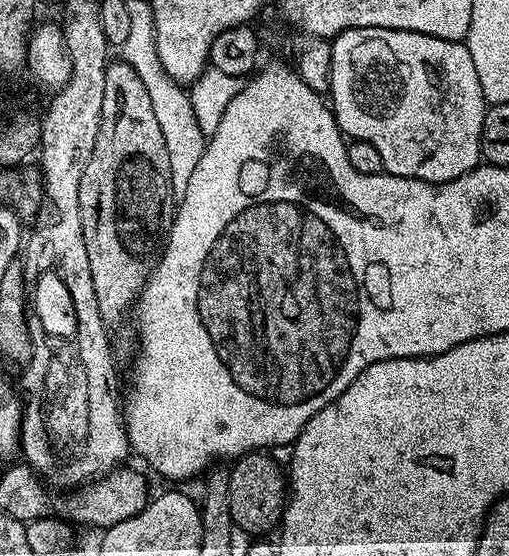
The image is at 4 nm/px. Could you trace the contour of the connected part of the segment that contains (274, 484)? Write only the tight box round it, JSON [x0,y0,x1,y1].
[228,451,288,535]

